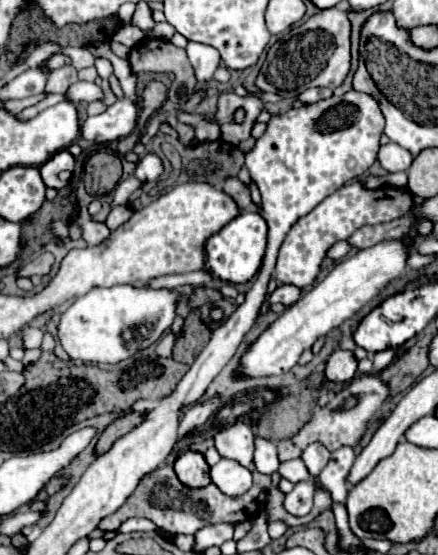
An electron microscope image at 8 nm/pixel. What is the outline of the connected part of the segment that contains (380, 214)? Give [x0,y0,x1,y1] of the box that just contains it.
[274,181,414,289]

